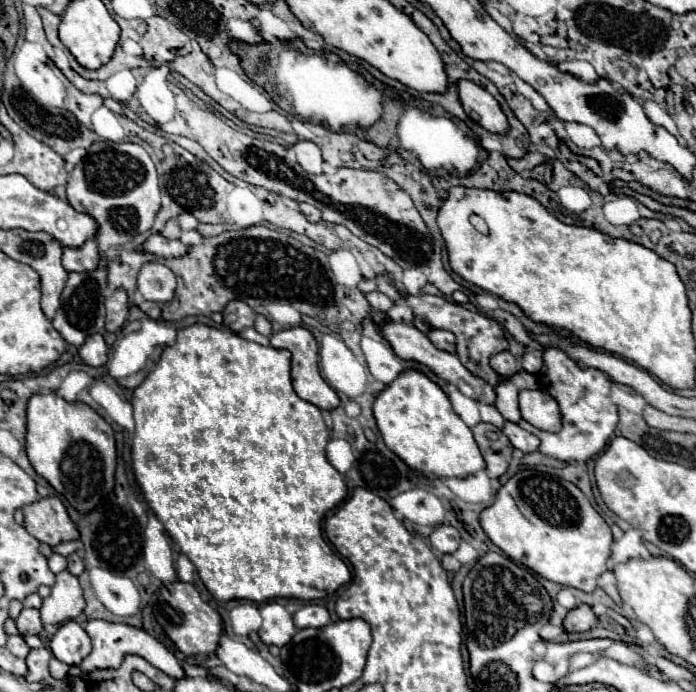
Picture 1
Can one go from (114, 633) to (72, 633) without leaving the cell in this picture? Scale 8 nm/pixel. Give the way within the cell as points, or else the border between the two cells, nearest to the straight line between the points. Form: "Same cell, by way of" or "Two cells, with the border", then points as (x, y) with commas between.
Two cells, with the border (78, 665), (91, 653), (92, 650), (91, 639), (89, 638), (87, 631), (82, 627), (82, 623)

